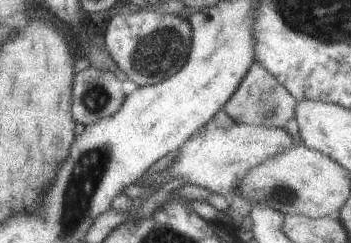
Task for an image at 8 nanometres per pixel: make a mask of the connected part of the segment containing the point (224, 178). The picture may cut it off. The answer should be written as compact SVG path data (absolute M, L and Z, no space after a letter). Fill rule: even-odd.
M210 121L201 133L192 135L177 149L173 163L163 170L163 173L153 173L148 178L151 182L155 182L159 175L167 175L169 179L181 179L185 183L205 187L230 199L237 191L241 179L249 173L249 169L267 161L269 157L275 157L283 149L301 143L299 138L293 143L293 135L285 128L235 124L229 129L224 129L218 128Z

